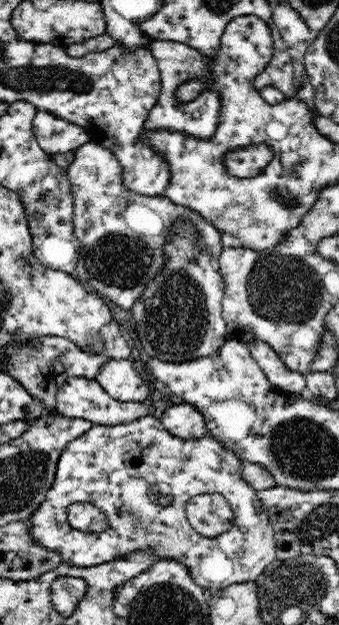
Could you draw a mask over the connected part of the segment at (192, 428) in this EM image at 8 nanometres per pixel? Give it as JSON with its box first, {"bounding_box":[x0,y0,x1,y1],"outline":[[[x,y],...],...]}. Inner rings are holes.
{"bounding_box":[160,401,208,440],"outline":[[[184,401],[168,405],[160,421],[168,432],[181,440],[198,440],[208,435],[205,418]]]}

